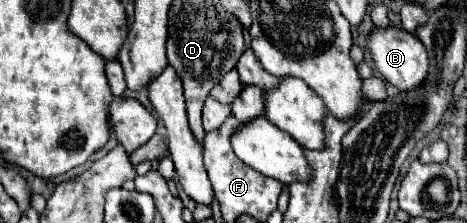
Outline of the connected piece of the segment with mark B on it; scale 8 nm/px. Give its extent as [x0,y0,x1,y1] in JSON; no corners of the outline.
[367,26,429,90]

